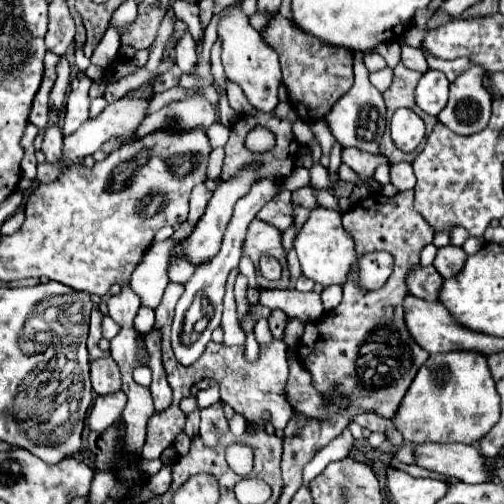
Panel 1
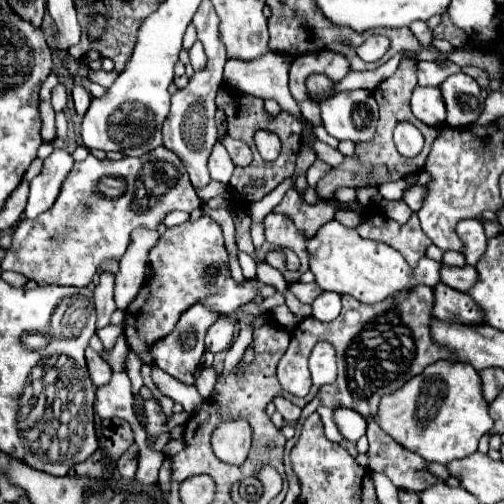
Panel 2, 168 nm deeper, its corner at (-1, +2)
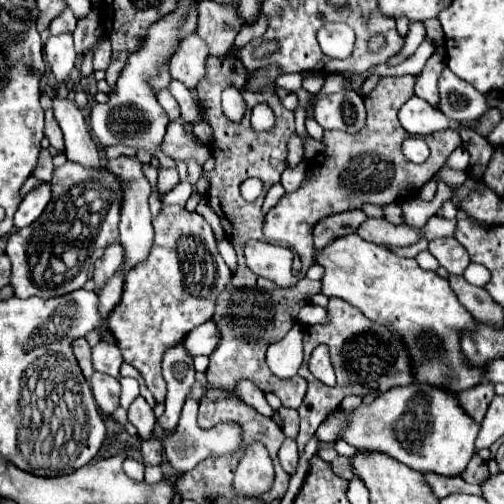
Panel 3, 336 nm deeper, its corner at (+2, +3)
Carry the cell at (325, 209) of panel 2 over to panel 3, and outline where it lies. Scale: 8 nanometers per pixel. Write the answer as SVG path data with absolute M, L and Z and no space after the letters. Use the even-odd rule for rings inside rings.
M346 210L346 212L330 214L314 224L312 242L320 250L330 238L338 238L342 234L352 234L364 220L366 220L366 214L362 210Z

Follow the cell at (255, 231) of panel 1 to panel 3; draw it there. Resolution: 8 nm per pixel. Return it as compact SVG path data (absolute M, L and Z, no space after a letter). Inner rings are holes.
M412 74L380 78L376 88L364 98L368 112L366 126L358 134L346 134L334 130L324 132L326 150L308 162L304 184L296 192L284 194L280 202L266 214L264 220L266 240L282 240L286 244L292 244L292 248L302 258L302 272L298 274L298 278L304 278L306 270L314 264L316 250L310 242L310 226L314 226L314 222L338 210L360 208L366 202L384 206L390 202L416 196L418 190L440 170L450 152L462 146L460 130L448 128L422 136L422 140L426 140L430 148L430 158L424 164L412 164L404 158L400 144L410 134L406 134L406 130L400 126L398 110L402 102L414 96L414 82L416 76Z

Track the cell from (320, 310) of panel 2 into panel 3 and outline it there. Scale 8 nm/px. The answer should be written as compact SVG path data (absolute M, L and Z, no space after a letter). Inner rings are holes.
M306 304L300 308L300 314L298 314L300 322L306 324L306 326L314 326L314 324L326 324L328 322L328 308L324 306L316 306L316 304Z

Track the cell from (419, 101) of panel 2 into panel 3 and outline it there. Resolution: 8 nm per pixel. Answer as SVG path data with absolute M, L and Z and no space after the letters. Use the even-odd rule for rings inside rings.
M412 96L398 112L400 124L404 130L408 130L410 134L422 136L422 134L430 134L436 130L446 130L450 126L458 128L458 122L446 118L438 108L434 108L430 102Z

